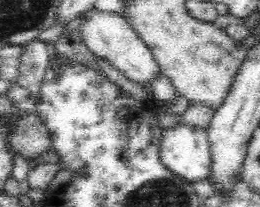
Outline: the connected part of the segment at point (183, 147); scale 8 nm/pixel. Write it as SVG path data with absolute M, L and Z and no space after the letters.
M179 123L173 128L162 129L162 134L158 136L159 159L170 172L190 183L204 180L210 172L211 157L208 144L208 133L204 129Z

